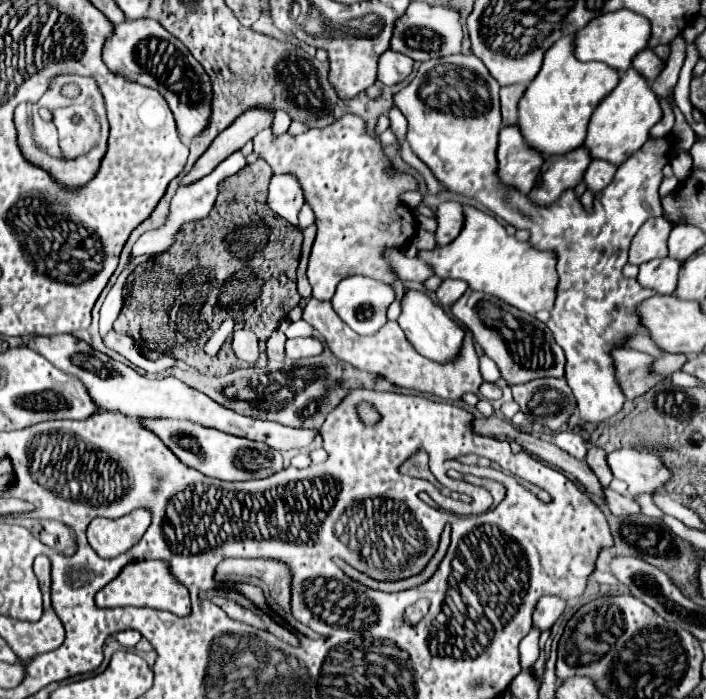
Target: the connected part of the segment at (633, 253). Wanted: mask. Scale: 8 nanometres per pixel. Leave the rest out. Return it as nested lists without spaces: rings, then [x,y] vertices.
[[[650,218],[644,222],[644,226],[638,230],[638,234],[632,240],[630,246],[630,264],[644,264],[654,258],[668,256],[668,234],[672,226],[666,218]]]

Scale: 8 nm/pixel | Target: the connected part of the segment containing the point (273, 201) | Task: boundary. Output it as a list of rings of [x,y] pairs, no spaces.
[[[276,174],[270,182],[268,206],[290,224],[298,226],[298,212],[304,204],[304,192],[294,174]]]

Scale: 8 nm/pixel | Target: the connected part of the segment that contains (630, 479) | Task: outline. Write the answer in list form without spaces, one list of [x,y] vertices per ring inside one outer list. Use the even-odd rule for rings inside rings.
[[[620,448],[608,454],[608,462],[612,474],[628,484],[628,492],[632,496],[656,494],[672,478],[672,472],[656,452]]]

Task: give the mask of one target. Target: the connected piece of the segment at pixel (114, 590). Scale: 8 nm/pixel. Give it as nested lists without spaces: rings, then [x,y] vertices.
[[[158,560],[133,562],[124,566],[120,576],[110,580],[98,594],[96,594],[100,608],[114,608],[114,606],[148,606],[158,610],[168,610],[176,616],[190,614],[190,596],[182,584],[178,584],[170,572],[166,572],[166,564]]]

